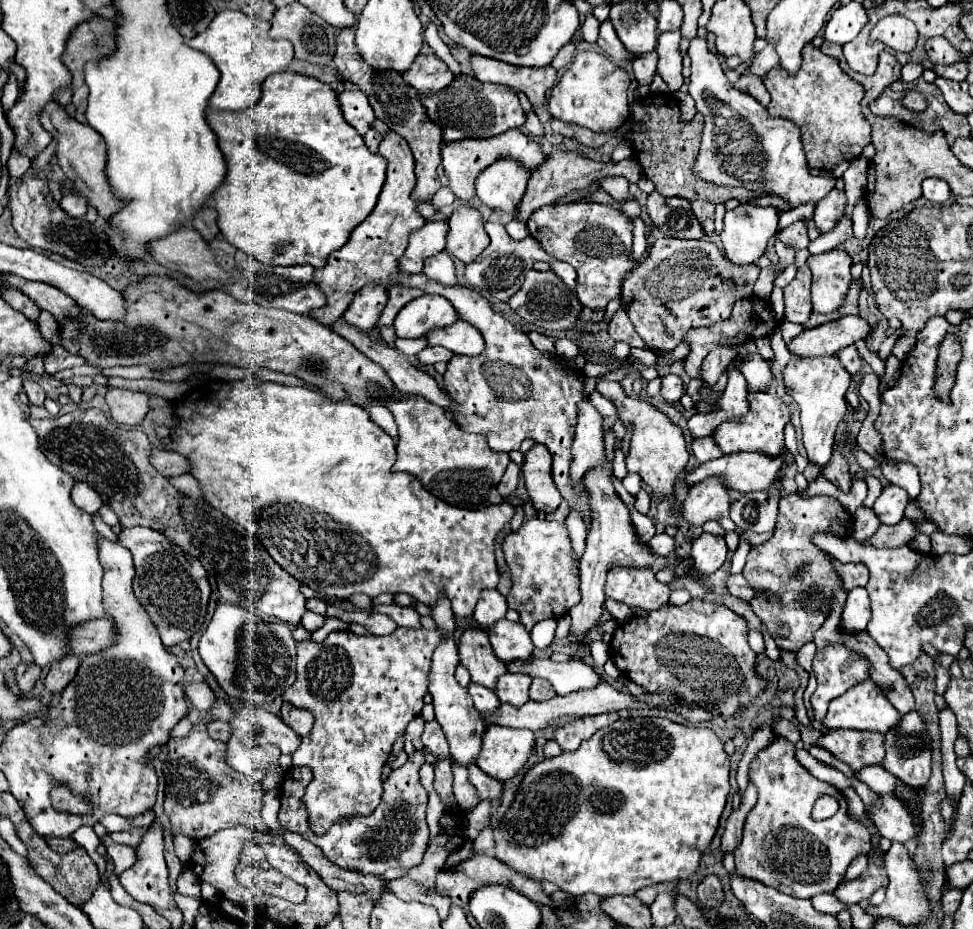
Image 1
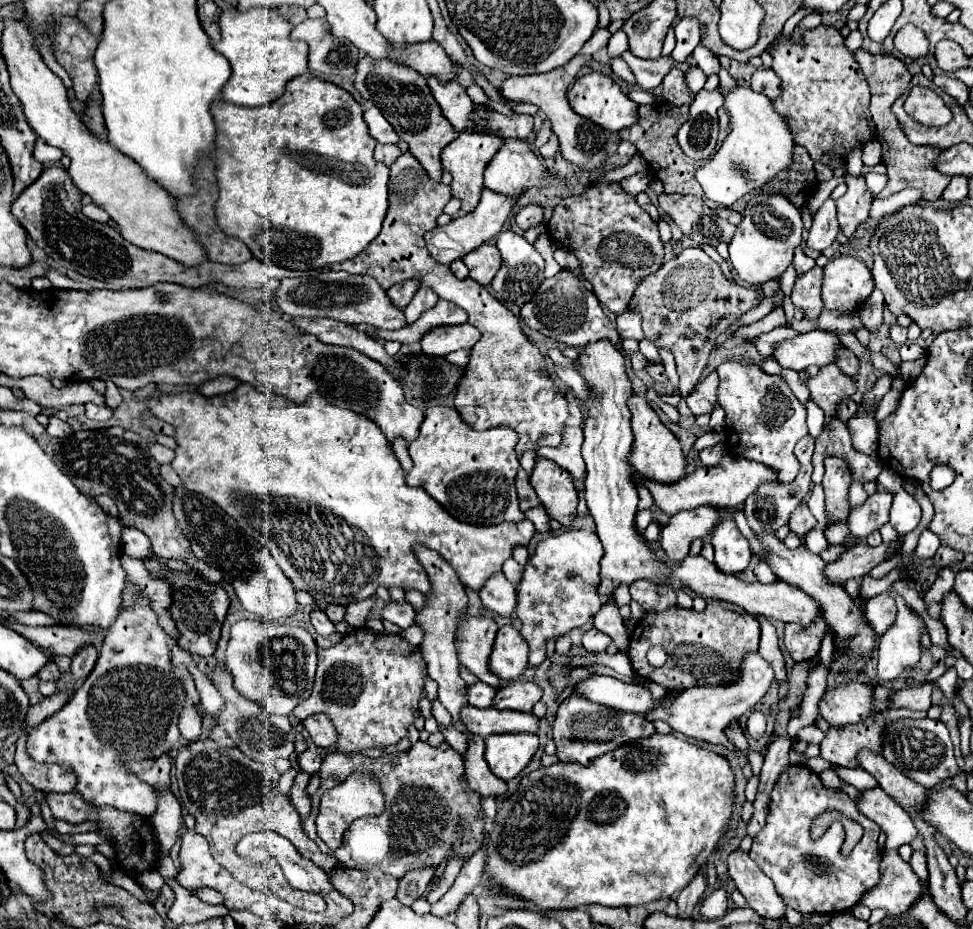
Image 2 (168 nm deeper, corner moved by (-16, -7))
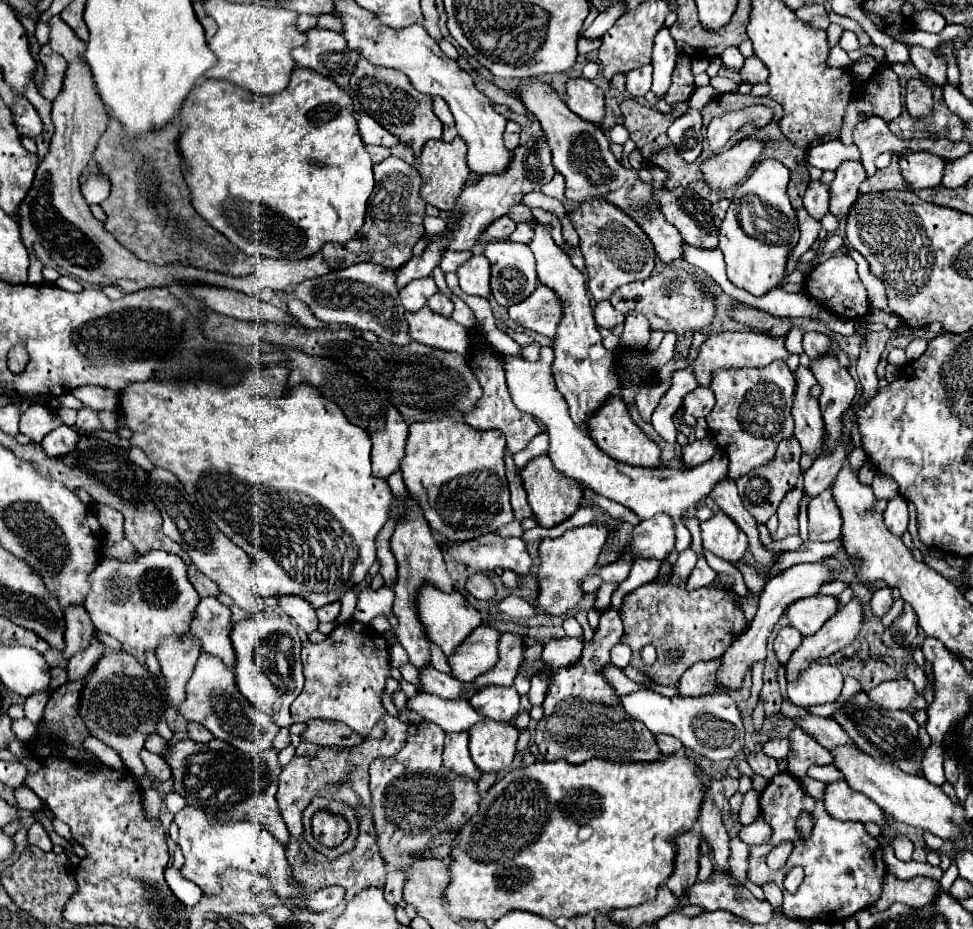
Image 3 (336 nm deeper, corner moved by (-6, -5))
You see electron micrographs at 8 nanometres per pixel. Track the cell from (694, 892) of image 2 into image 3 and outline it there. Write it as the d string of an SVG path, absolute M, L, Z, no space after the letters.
M688 831L686 835L678 835L676 839L678 853L676 853L676 869L666 881L666 887L674 891L674 895L682 897L686 891L698 881L698 847L700 847L700 835L694 831Z

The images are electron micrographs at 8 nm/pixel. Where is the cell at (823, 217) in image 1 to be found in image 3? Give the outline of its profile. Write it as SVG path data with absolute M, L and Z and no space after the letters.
M844 161L836 169L836 179L830 185L830 211L838 219L846 219L850 207L856 203L860 195L860 185L866 179L866 171L858 161Z

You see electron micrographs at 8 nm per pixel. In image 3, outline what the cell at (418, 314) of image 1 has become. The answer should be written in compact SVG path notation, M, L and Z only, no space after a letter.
M436 293L436 295L432 295L432 297L428 299L426 305L428 305L434 313L444 315L444 317L450 317L452 311L454 311L454 303L452 303L450 297L444 295L444 293Z

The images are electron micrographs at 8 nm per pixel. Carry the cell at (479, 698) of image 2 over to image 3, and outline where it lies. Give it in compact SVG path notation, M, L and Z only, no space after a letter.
M434 667L420 671L420 683L426 689L426 693L440 695L444 699L460 699L466 693L466 683L454 679L448 673L440 673Z

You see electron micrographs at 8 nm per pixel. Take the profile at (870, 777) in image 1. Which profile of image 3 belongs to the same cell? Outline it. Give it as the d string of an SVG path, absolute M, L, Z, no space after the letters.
M812 765L808 769L808 777L822 783L836 783L838 779L842 779L842 771L838 771L834 765Z

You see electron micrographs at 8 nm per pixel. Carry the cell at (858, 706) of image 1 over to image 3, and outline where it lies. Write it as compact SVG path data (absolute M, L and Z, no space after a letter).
M812 663L796 683L788 683L788 697L798 707L824 705L840 695L844 677L832 665Z

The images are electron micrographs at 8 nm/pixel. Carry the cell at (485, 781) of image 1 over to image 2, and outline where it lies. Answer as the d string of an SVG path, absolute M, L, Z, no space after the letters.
M472 735L468 739L468 749L464 753L464 767L466 767L466 781L472 791L480 793L482 797L488 795L502 795L506 791L506 783L500 781L484 761L484 739Z

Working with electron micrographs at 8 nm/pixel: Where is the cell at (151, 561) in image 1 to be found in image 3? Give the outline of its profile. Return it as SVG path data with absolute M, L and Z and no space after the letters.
M216 597L200 599L192 615L192 627L188 633L198 639L202 653L216 655L226 665L234 665L230 629L230 609L224 607Z

